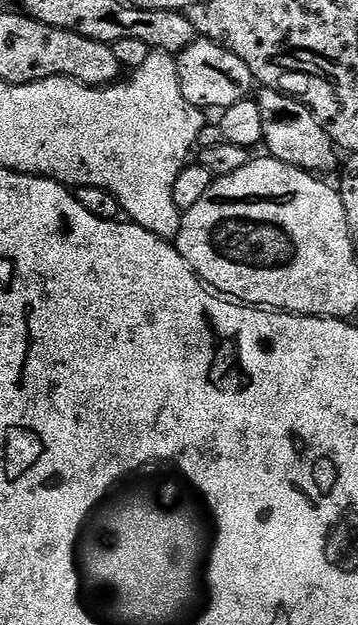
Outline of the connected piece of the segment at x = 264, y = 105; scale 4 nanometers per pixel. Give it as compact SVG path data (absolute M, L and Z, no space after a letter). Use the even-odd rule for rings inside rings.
M262 88L260 93L259 104L265 116L264 144L269 145L268 156L314 175L325 175L328 169L336 167L338 150L329 138L329 130L316 117L313 110L297 98L288 97L277 89Z

